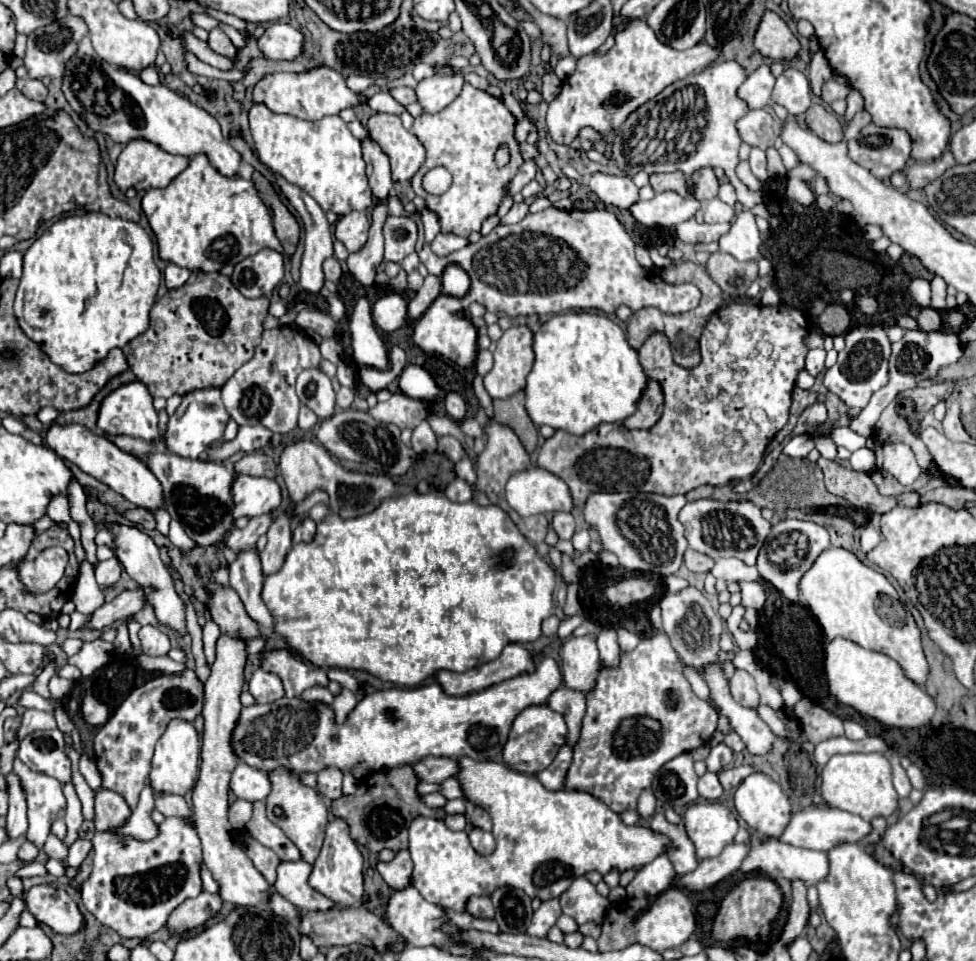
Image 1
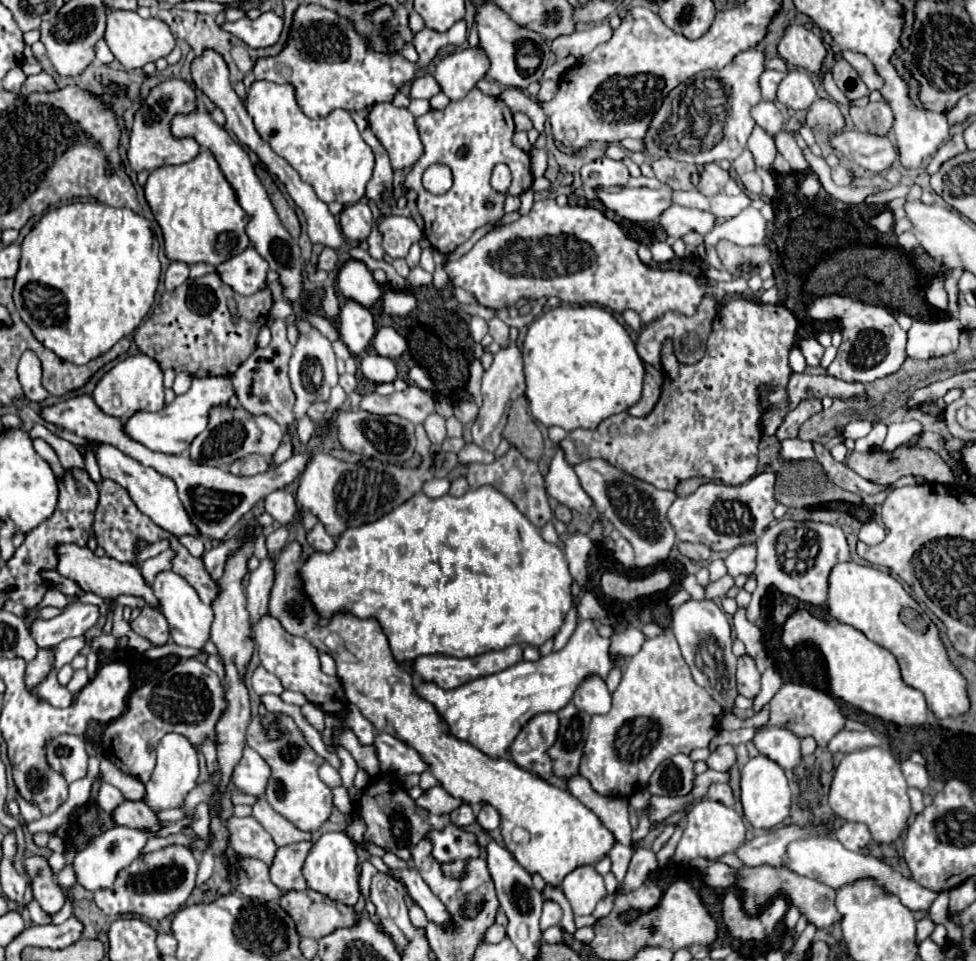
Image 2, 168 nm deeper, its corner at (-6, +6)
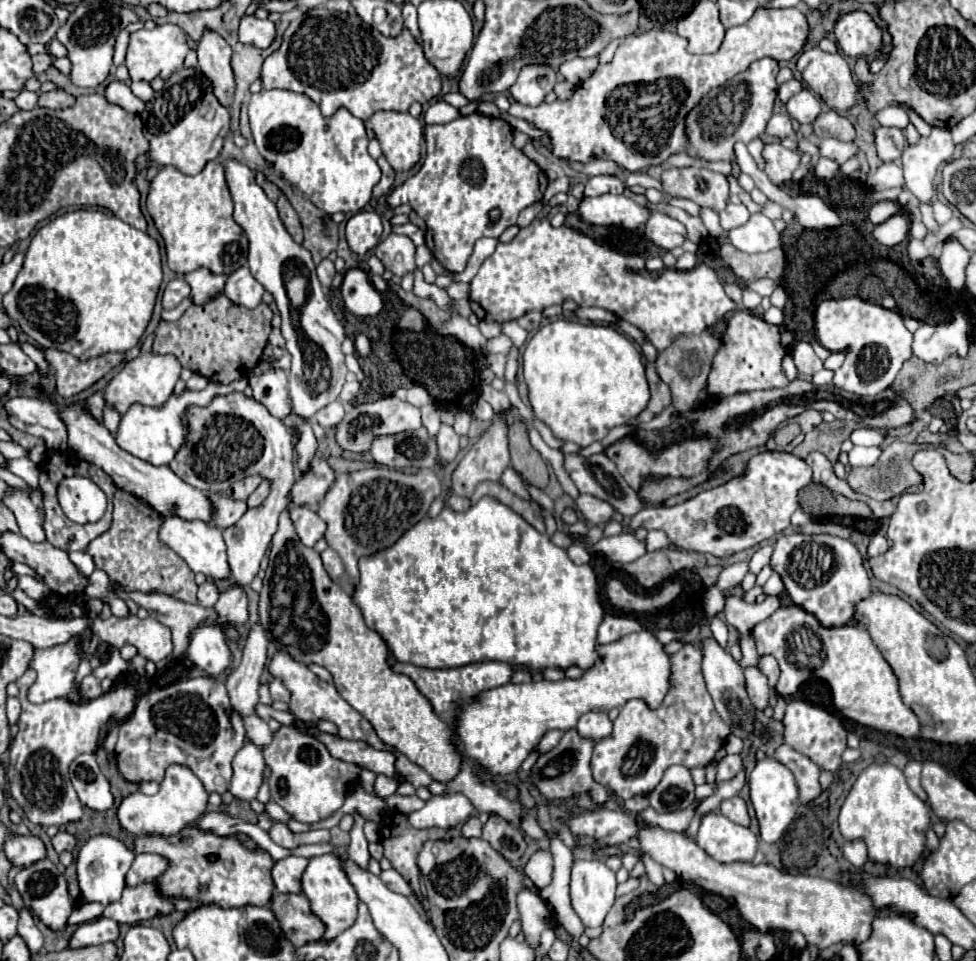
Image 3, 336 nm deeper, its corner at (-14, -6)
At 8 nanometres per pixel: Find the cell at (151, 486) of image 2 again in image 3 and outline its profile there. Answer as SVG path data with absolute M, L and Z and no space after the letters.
M161 514L161 528L159 528L159 538L175 550L193 572L203 572L211 580L227 578L229 576L229 564L227 564L227 554L225 554L225 542L221 536L221 530L213 524L203 524L203 520L183 520L175 514Z

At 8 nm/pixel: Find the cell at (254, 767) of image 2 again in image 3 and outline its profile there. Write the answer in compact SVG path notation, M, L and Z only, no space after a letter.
M247 742L233 760L233 780L229 792L239 800L255 800L263 784L265 766L267 764L261 750L255 744Z

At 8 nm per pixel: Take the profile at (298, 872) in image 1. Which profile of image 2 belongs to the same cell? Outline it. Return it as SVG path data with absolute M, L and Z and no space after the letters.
M299 842L289 844L283 848L277 848L275 858L269 866L271 882L281 890L303 890L307 888L307 882L303 880L303 860L307 858L307 852L311 850L311 842Z

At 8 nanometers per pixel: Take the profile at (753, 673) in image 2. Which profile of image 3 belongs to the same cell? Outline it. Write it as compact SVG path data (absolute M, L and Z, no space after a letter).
M749 666L749 668L745 668L745 680L747 680L747 692L749 692L753 706L757 710L765 710L767 702L769 702L767 676L757 666Z

